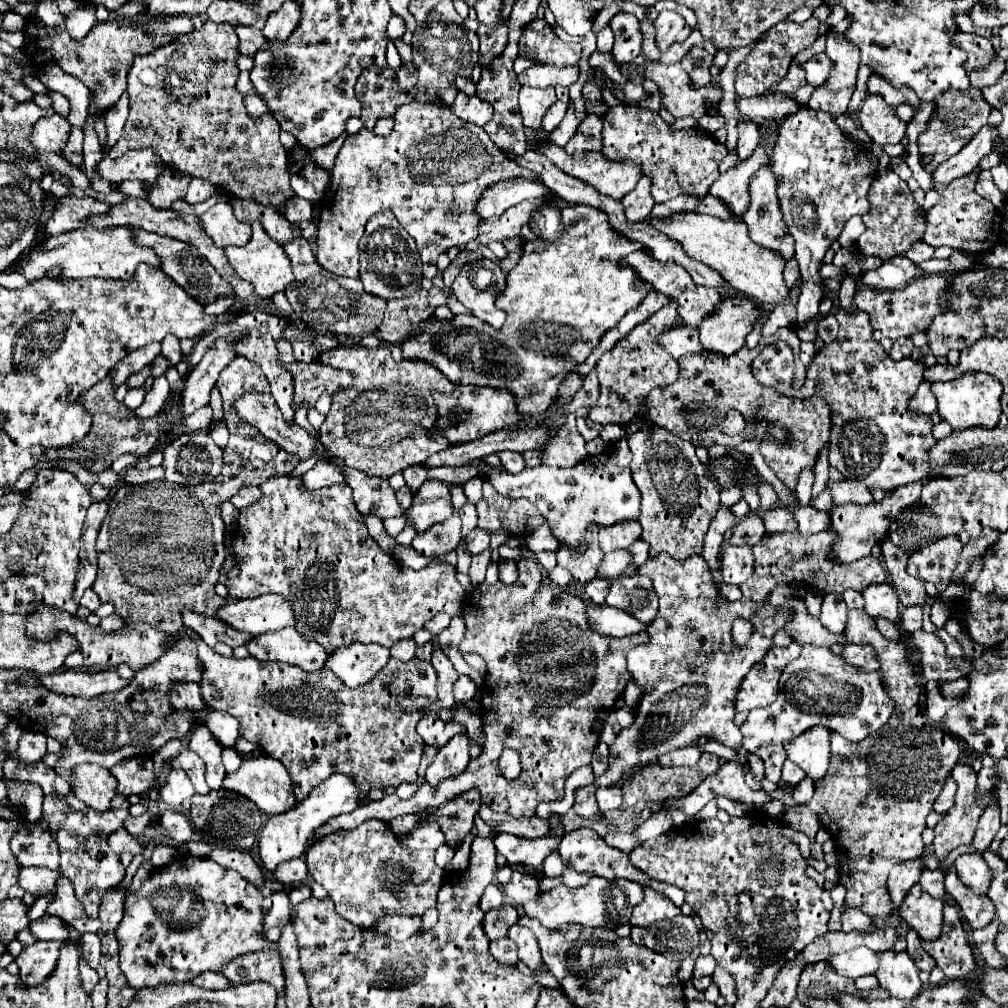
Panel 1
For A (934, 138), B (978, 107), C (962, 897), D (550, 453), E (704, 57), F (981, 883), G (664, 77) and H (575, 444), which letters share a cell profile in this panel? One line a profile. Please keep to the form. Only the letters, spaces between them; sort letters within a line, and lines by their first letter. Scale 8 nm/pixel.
A B
C
D H
E
F
G

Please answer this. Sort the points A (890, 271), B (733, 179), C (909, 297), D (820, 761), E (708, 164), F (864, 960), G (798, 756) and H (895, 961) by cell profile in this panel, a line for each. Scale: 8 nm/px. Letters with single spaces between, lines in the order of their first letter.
A
B
C
D G
E
F
H

